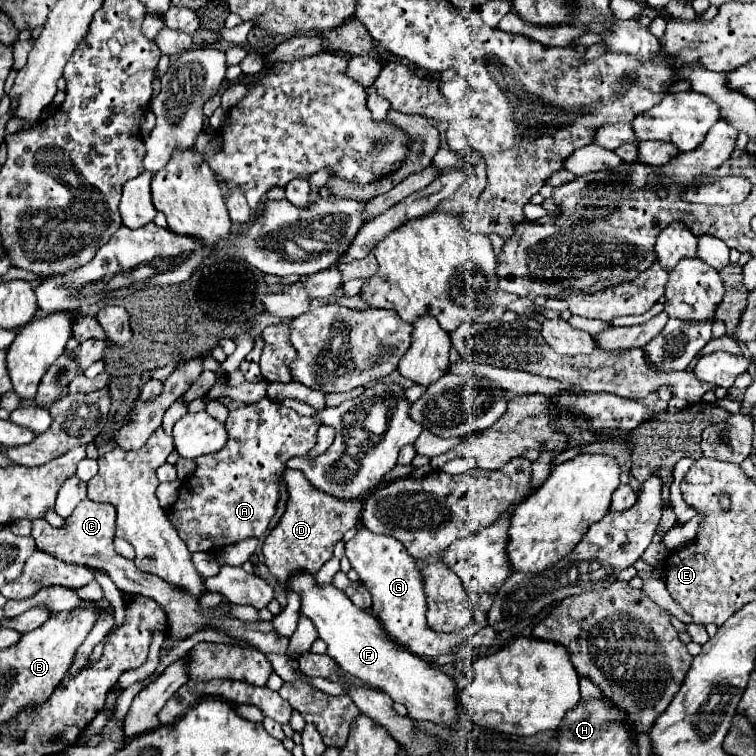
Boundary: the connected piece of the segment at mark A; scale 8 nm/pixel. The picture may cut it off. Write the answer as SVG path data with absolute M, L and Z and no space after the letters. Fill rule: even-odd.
M262 398L260 402L230 410L224 426L228 432L226 448L196 458L196 472L182 484L178 502L168 510L170 522L190 552L220 552L228 544L236 544L246 538L260 538L276 512L278 480L286 462L294 456L304 456L316 444L316 430L320 424L314 418L306 418L290 408L284 408L280 402Z

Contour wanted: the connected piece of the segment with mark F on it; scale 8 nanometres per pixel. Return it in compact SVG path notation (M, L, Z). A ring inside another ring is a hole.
M296 572L288 578L284 592L296 592L300 596L300 614L312 620L318 638L328 646L326 654L334 658L342 670L370 686L378 686L394 702L404 704L408 716L414 720L430 720L434 724L450 724L456 720L454 680L448 674L434 670L424 658L390 642L380 622L366 610L354 606L342 590L332 584L318 584L310 572Z

